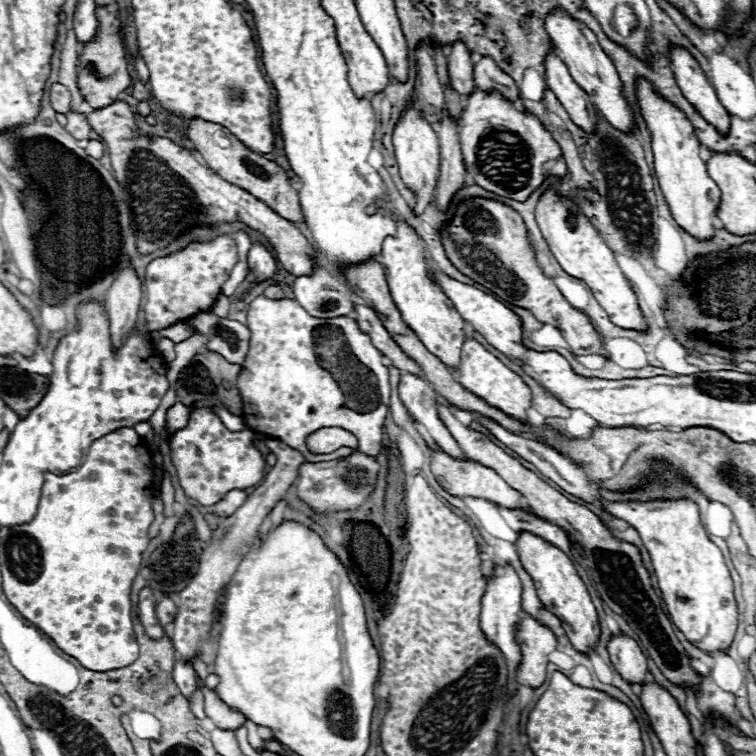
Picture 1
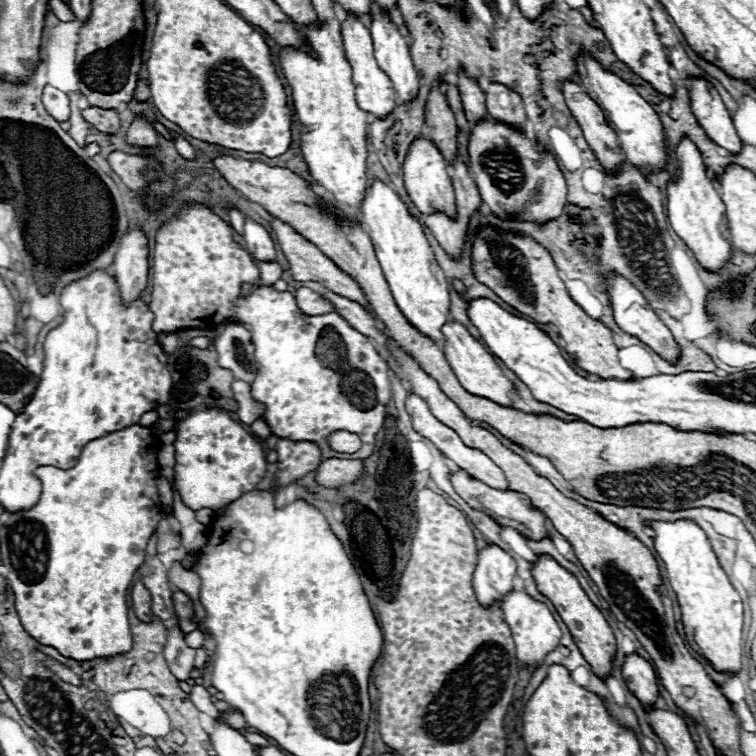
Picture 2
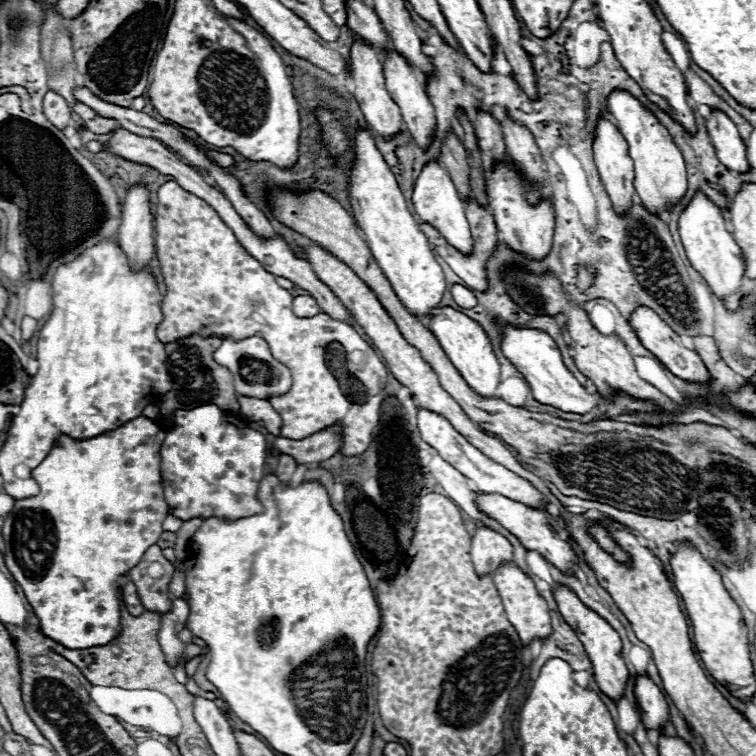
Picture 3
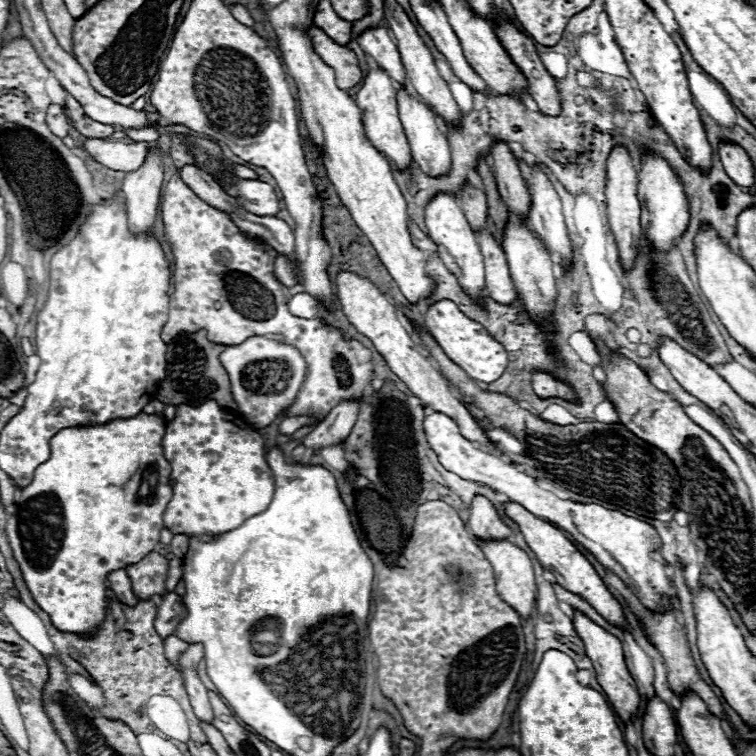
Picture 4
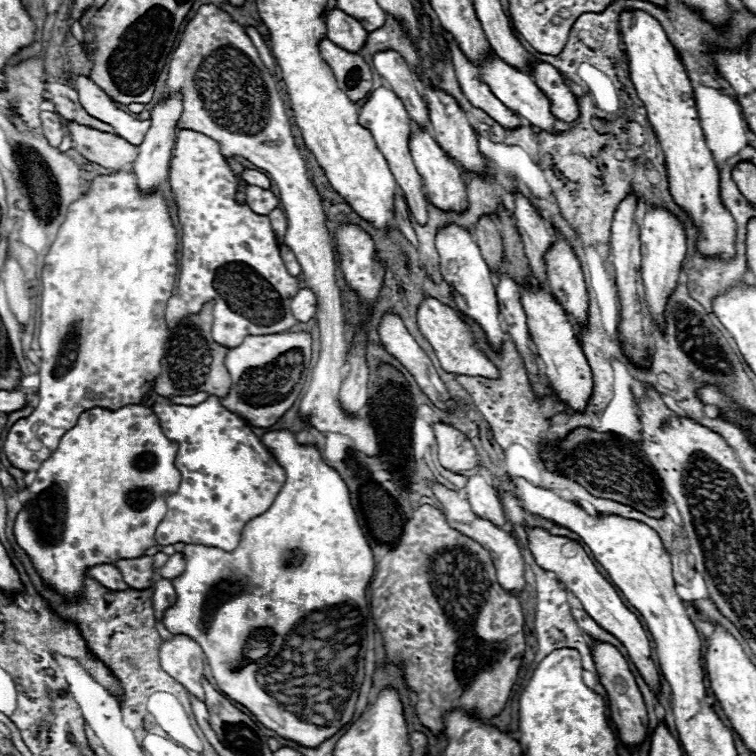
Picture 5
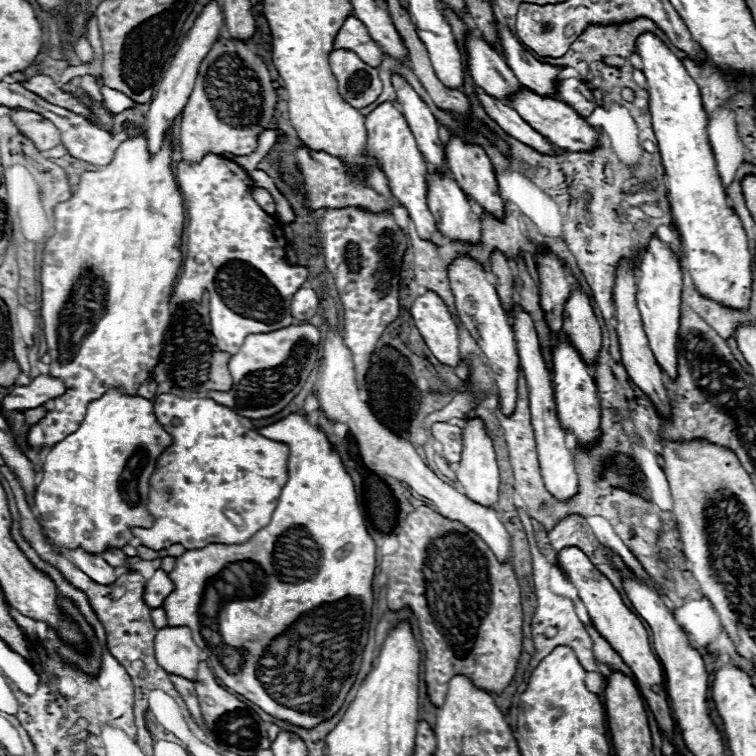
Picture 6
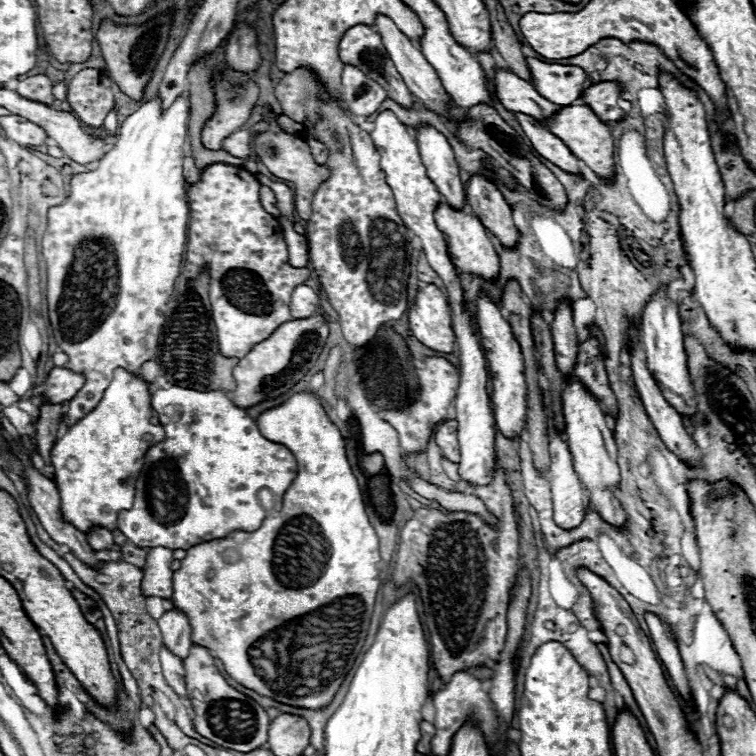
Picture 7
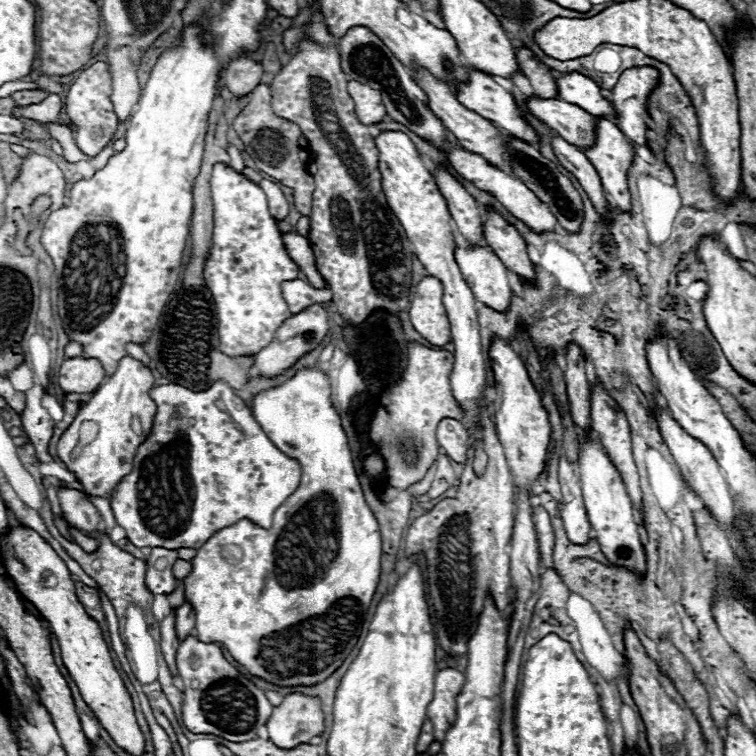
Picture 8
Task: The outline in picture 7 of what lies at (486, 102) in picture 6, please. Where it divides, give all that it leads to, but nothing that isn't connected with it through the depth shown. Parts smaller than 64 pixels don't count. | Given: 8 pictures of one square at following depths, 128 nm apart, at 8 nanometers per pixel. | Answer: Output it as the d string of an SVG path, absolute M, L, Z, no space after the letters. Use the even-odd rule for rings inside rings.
M514 112L520 128L524 130L524 134L528 136L528 140L532 142L534 150L550 160L552 164L556 164L558 168L566 170L566 172L574 172L580 174L580 166L578 166L578 158L568 150L568 146L556 138L552 132L548 132L540 122L536 122L534 118L530 118L528 114L522 112Z

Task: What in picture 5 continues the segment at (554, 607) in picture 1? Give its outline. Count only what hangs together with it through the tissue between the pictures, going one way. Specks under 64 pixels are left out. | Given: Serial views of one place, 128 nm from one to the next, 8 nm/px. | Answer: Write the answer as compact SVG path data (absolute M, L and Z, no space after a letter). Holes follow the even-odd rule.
M592 640L592 660L596 664L600 684L606 688L610 718L616 726L620 742L624 742L628 748L638 746L640 742L644 742L644 738L648 734L648 714L646 714L646 704L644 704L642 694L638 690L638 684L636 684L636 680L628 668L626 658L618 652L616 646L612 646L608 642Z

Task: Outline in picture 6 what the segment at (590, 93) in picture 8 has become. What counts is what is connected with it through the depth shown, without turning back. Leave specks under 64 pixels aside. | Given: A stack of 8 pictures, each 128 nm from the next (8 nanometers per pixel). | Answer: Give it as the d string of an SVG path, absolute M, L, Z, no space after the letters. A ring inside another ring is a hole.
M496 22L498 40L502 46L502 56L510 70L514 70L514 76L530 90L542 94L542 96L554 96L554 82L558 78L558 66L542 64L532 56L532 52L516 38L514 32L510 32L506 26Z

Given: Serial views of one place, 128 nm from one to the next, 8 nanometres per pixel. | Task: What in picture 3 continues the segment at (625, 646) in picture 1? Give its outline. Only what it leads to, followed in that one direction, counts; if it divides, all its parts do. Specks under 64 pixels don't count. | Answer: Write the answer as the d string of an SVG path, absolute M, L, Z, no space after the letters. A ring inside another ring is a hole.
M636 676L634 696L636 696L636 704L638 704L642 724L646 728L660 730L670 718L664 692L648 676Z

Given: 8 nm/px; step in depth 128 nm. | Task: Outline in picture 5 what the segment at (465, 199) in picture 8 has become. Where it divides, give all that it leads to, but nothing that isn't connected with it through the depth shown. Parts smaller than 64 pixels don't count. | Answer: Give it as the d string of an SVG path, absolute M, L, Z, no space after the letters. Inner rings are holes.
M384 50L372 56L372 66L384 78L384 82L394 90L394 94L398 94L398 98L406 106L406 112L410 114L410 120L420 126L428 126L430 118L426 102L416 88L418 86L416 74L404 62L404 58L396 50Z

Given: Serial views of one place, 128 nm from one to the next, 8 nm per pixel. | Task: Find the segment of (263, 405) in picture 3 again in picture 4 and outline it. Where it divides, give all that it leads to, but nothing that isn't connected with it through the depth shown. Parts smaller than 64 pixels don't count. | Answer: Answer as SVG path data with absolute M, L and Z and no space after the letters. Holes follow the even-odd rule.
M306 416L284 418L284 420L280 420L280 424L278 424L278 432L280 432L280 434L292 434L292 432L296 432L300 426L304 426L306 422L308 422Z

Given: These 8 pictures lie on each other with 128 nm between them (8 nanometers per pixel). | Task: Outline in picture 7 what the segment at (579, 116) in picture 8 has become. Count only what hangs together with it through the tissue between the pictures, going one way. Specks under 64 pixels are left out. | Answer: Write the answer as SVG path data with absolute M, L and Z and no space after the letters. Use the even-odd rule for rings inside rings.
M496 68L494 80L492 80L492 88L494 88L494 96L496 100L512 110L512 112L522 112L522 114L530 114L532 118L546 118L552 112L558 110L556 104L552 104L550 100L542 98L532 84L528 84L526 80L518 78L514 72L504 70L504 68Z

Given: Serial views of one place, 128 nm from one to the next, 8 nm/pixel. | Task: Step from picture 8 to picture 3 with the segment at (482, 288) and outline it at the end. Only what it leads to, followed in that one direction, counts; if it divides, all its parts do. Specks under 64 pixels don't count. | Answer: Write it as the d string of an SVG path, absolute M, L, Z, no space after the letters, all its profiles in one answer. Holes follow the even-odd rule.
M394 48L384 52L382 68L384 68L384 78L386 78L386 88L388 88L390 96L394 98L394 102L400 106L400 114L402 114L402 120L404 120L408 132L414 136L414 140L420 146L426 146L430 142L436 122L434 122L434 106L430 104L420 78L414 74L414 68L406 62L406 58L402 58L402 54L398 54Z

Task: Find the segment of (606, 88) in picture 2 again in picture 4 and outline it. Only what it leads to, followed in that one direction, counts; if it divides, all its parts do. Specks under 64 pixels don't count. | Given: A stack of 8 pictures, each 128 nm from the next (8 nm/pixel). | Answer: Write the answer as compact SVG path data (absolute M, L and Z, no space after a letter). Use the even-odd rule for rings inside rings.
M646 152L640 156L638 162L640 170L640 184L638 184L638 200L642 206L642 230L646 238L658 246L658 248L670 248L676 238L686 230L688 226L688 198L682 188L680 176L672 170L672 166L658 154L658 152Z

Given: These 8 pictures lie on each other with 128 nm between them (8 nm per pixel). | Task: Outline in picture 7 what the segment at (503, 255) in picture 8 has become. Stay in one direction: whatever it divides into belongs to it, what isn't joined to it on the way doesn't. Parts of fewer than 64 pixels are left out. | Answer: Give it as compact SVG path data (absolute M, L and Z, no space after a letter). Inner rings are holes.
M484 174L470 176L466 182L466 202L472 214L478 216L504 246L516 244L518 230L512 222L512 210L492 178Z

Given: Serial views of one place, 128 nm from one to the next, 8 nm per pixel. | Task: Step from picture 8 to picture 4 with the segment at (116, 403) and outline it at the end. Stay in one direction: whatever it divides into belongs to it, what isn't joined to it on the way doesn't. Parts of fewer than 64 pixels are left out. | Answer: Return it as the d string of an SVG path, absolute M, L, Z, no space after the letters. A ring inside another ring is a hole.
M140 412L134 418L120 418L120 420L112 420L108 424L100 424L100 426L64 428L64 430L56 432L54 438L50 440L50 458L42 466L38 466L34 470L32 484L22 488L20 500L18 500L16 508L10 512L10 516L6 520L8 544L12 548L14 560L18 562L18 568L22 572L22 578L24 578L30 594L34 596L36 604L50 616L54 628L58 628L60 632L70 632L70 634L78 634L78 636L96 634L98 626L102 626L102 618L106 618L106 588L108 588L106 586L106 574L140 562L160 542L160 530L164 528L162 514L164 514L166 504L172 498L170 464L168 464L168 460L162 454L164 432L166 432L166 428L164 428L162 416L158 416L158 414L144 414L144 412Z

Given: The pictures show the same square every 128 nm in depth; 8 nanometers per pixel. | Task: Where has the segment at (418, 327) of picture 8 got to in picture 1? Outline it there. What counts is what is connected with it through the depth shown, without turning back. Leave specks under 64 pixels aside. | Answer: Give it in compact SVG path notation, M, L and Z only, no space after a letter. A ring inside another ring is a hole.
M468 338L464 342L462 354L460 354L460 372L454 372L454 378L466 390L470 390L474 396L482 398L486 404L502 410L506 416L510 416L514 420L520 420L522 424L528 424L526 410L532 406L532 392L530 392L530 388L524 384L524 380L516 372L512 372L500 358L496 358L492 352L488 352L476 340Z

